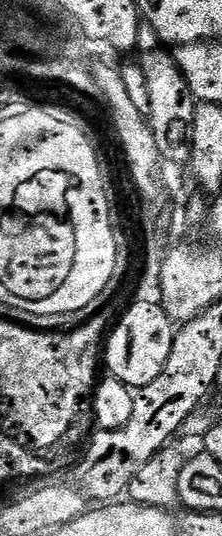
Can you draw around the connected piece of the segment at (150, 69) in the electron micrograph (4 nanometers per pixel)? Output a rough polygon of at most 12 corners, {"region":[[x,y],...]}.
{"region":[[138,28],[136,62],[167,164],[189,164],[196,100],[156,29]]}

